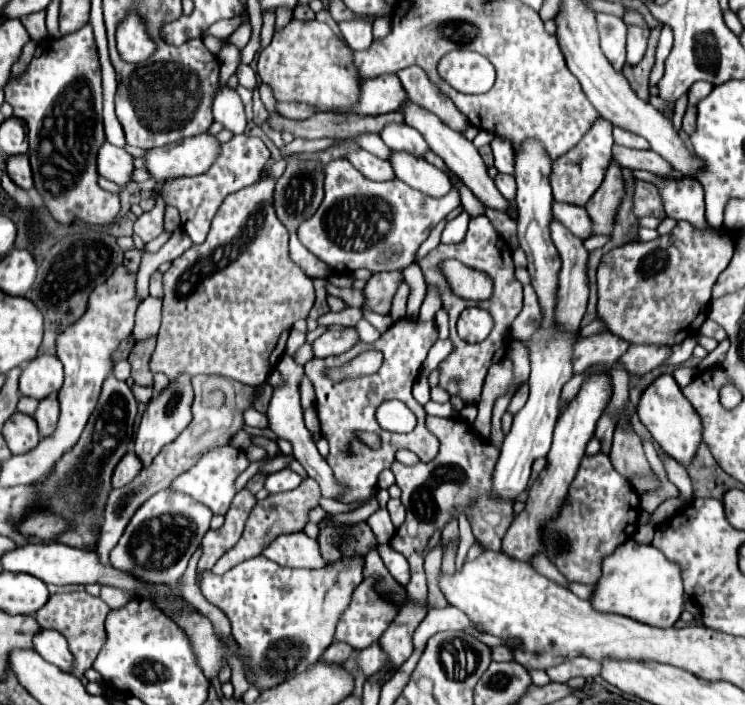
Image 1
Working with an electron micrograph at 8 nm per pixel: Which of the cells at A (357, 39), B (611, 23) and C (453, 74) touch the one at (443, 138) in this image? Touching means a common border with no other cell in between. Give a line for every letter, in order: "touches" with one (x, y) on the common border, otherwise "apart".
A: apart
B: apart
C: apart

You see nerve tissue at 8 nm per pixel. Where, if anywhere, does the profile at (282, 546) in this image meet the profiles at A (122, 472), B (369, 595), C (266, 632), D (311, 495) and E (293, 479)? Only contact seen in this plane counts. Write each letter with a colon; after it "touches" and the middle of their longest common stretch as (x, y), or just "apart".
A: apart
B: apart
C: touches (292, 567)
D: touches (277, 537)
E: apart

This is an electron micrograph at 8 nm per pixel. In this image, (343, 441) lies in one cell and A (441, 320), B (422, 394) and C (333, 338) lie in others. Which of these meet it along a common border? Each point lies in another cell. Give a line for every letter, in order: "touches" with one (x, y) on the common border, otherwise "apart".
A: touches (436, 329)
B: touches (412, 393)
C: touches (339, 353)

